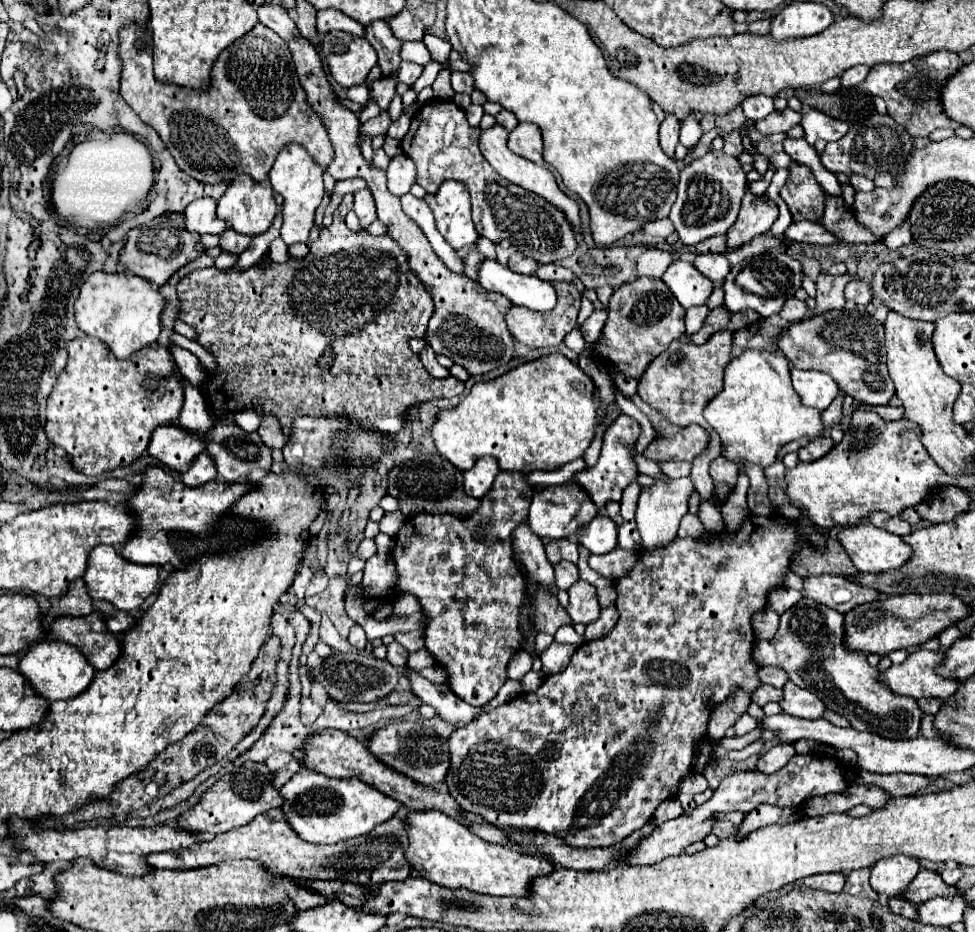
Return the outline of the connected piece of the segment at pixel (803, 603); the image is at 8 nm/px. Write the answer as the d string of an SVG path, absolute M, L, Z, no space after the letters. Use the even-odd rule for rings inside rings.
M802 596L798 604L788 608L780 616L780 628L776 636L768 644L754 644L752 658L760 666L780 666L788 672L788 678L798 684L804 690L810 690L816 694L830 710L838 712L840 716L848 718L850 726L854 730L864 730L864 732L874 732L884 738L892 740L904 740L904 738L916 738L918 728L920 728L920 708L918 702L912 700L910 696L896 696L882 680L880 680L880 670L872 668L866 662L864 652L850 652L842 644L844 636L844 616L840 612L832 612L832 608L824 608L824 604L816 604L814 600L808 600Z

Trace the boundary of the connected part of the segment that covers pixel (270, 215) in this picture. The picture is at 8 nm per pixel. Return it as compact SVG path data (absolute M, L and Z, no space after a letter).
M236 176L232 180L232 184L228 186L228 190L224 192L224 196L218 200L218 216L222 220L226 220L226 224L230 228L234 228L240 234L248 234L248 236L258 236L262 232L266 232L278 212L278 204L274 202L274 190L272 184L268 180L268 176L260 182L252 180L252 176Z

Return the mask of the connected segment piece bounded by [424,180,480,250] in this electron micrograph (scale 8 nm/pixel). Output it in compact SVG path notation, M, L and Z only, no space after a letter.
M446 180L436 194L426 194L424 200L434 212L440 234L454 250L480 238L476 226L472 224L468 190L460 182Z

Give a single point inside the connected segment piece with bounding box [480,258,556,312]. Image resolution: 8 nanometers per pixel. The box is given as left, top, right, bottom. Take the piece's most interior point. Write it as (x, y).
(530, 291)

